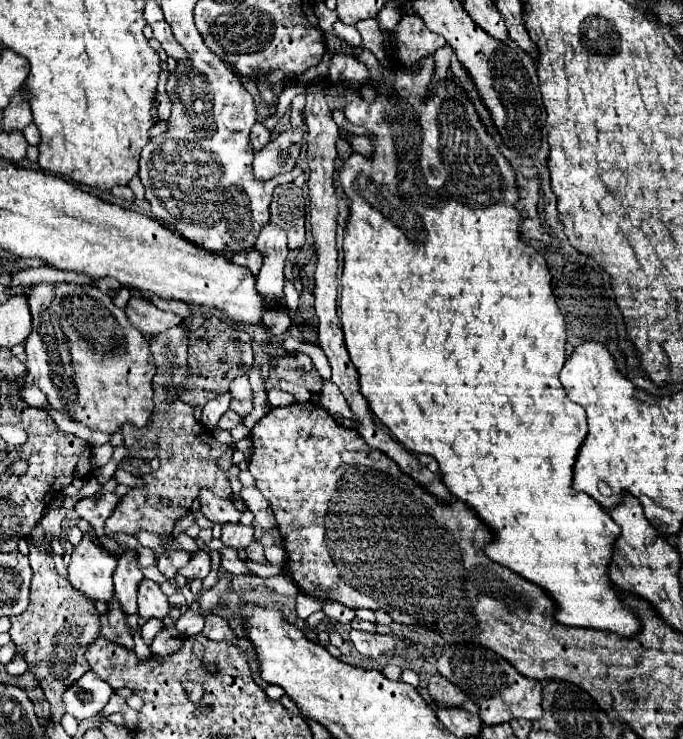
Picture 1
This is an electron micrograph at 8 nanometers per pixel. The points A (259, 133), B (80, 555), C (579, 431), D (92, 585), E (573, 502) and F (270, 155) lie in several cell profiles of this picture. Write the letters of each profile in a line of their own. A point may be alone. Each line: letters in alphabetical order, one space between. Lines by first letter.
A
B D
C E
F

